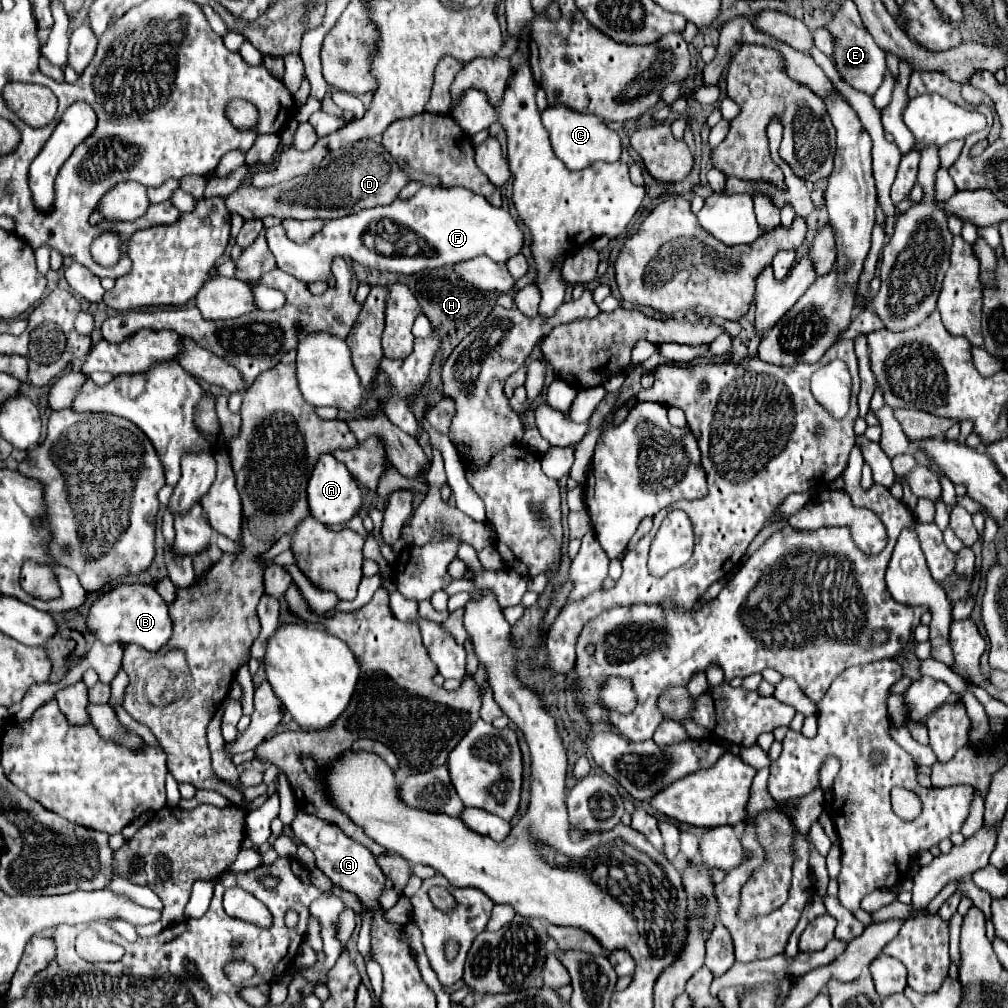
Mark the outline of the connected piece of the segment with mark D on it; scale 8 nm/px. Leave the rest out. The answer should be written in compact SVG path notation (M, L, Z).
M361 139L331 151L323 163L307 175L293 177L289 181L259 189L255 185L243 185L235 193L225 197L227 209L239 213L243 219L251 217L293 217L293 219L331 219L347 213L357 213L365 207L389 205L397 199L399 191L409 183L409 175L399 167L395 157L375 139Z

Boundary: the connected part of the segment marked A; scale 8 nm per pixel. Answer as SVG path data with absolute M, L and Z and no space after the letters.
M323 453L311 473L311 479L307 483L307 503L309 513L313 519L319 519L323 525L337 525L343 521L349 521L361 507L361 489L357 481L351 477L347 467L339 463L331 453Z

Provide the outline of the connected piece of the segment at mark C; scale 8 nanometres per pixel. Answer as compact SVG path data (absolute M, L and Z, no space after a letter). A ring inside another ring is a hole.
M549 105L543 113L543 125L551 135L551 143L553 143L553 151L555 155L573 171L585 169L589 165L593 165L595 161L617 161L621 155L621 139L619 135L609 129L599 117L595 115L585 115L579 113L571 107L565 105Z

